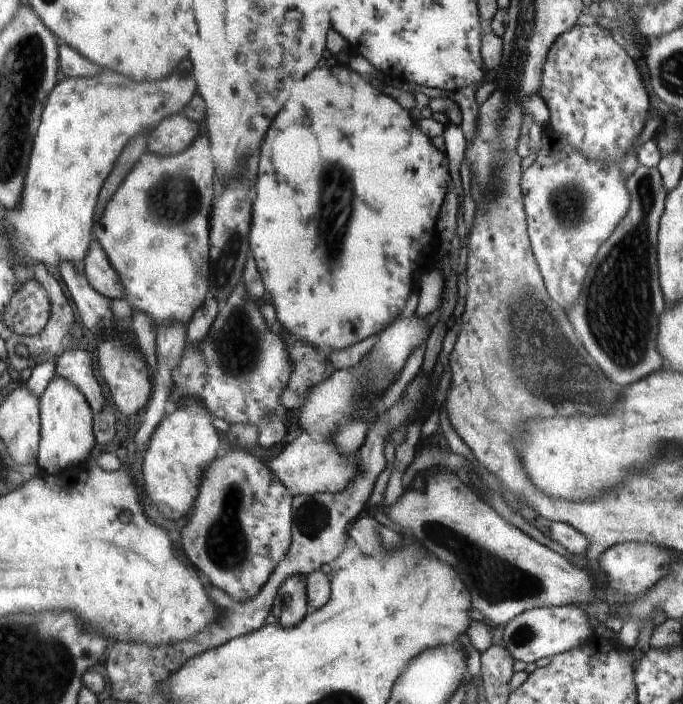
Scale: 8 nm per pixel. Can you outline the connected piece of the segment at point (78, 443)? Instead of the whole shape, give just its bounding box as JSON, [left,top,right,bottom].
[38,378,98,474]

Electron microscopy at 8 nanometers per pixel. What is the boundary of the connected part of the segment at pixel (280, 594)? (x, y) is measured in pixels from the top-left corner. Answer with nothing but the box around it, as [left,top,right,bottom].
[270,576,310,628]

